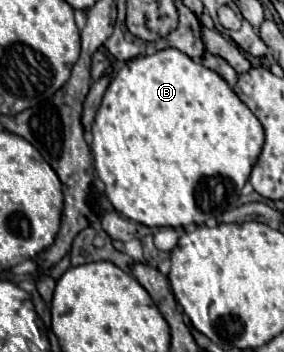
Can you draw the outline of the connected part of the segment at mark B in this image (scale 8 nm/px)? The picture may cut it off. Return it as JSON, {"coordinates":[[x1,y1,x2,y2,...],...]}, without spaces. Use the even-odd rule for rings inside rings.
{"coordinates":[[169,47,149,57,135,57,117,71,93,123,91,153,115,211,147,227,187,227,201,225,237,205,263,139,259,119,215,71]]}

